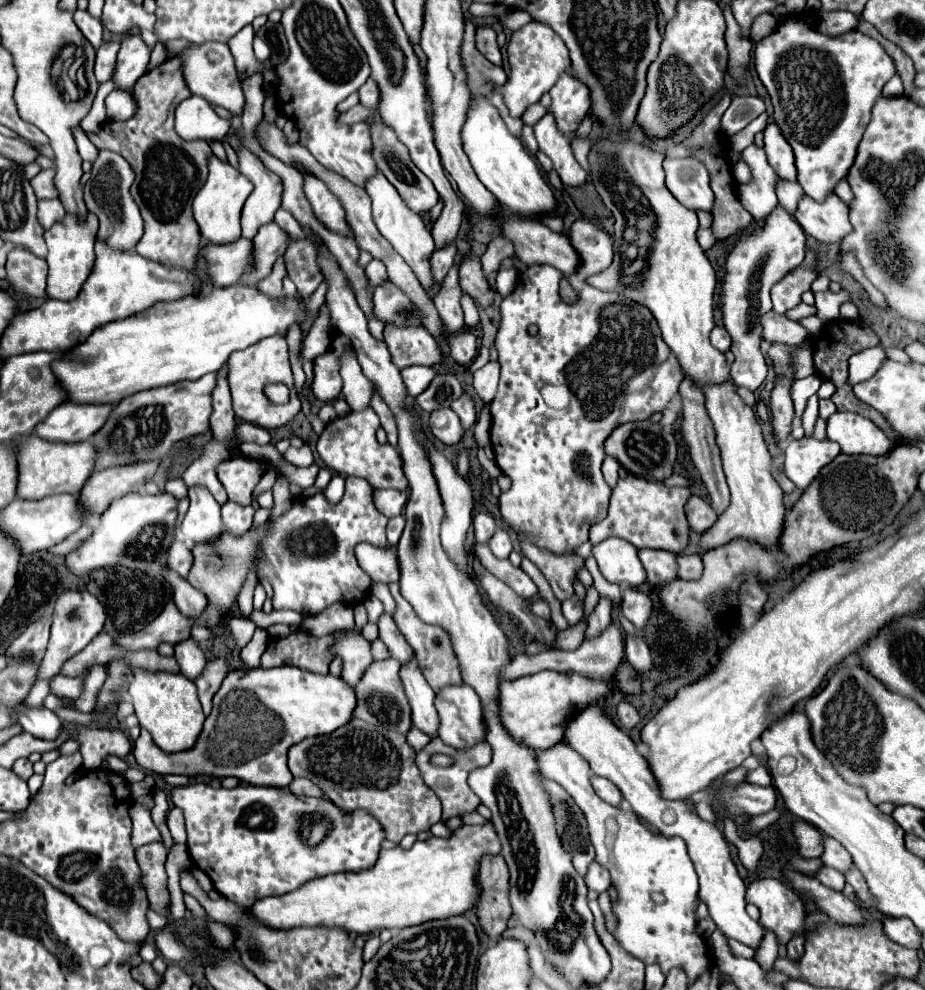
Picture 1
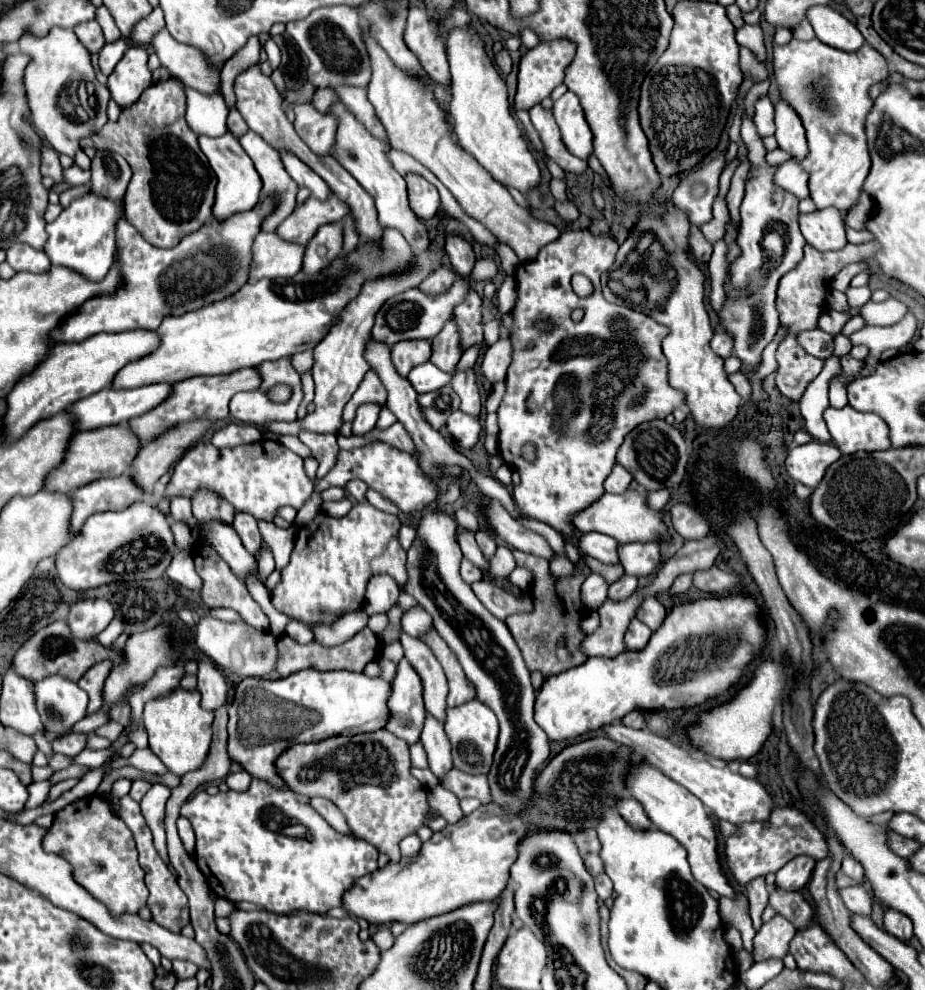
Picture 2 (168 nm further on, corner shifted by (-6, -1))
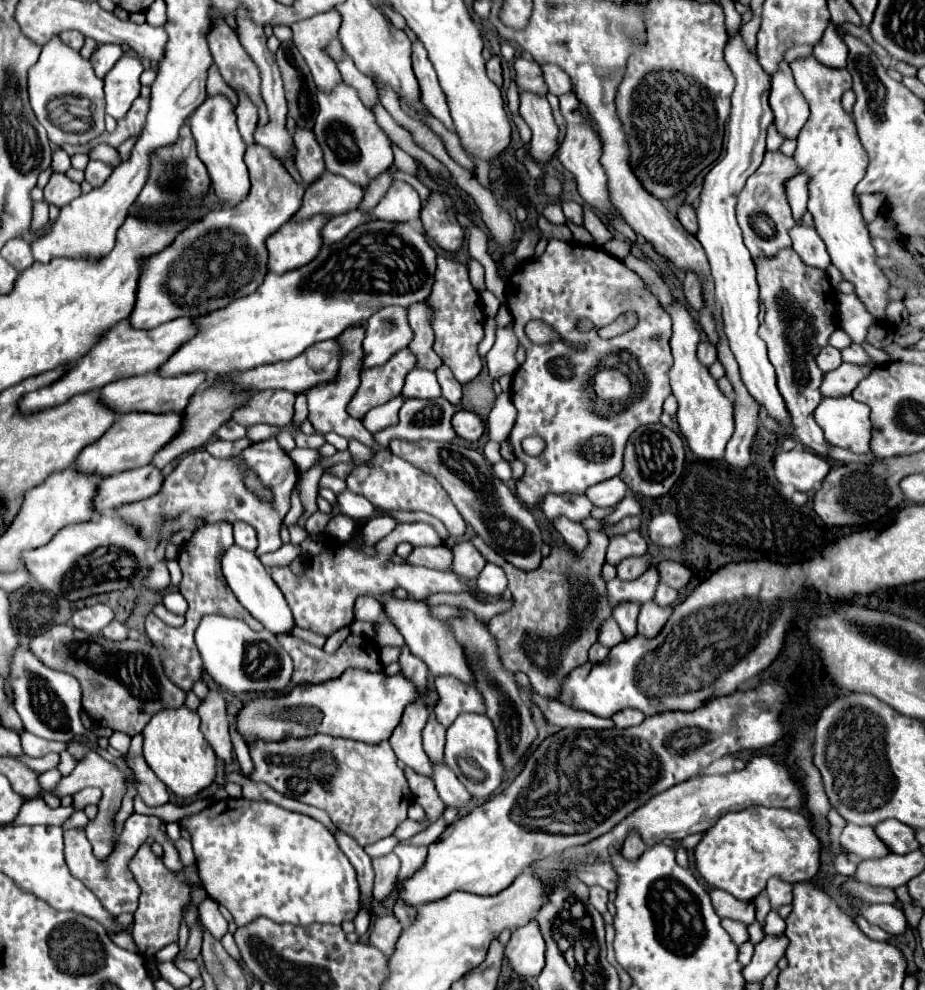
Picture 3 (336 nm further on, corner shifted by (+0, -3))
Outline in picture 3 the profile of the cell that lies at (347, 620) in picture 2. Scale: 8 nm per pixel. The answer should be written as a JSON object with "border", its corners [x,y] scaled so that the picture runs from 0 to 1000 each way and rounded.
{"border":[[[368,634],[365,638],[361,638],[359,642],[355,642],[355,646],[352,646],[352,651],[350,651],[350,659],[355,659],[355,661],[359,661],[372,646],[374,646],[374,642],[378,640],[378,636],[376,634]]]}

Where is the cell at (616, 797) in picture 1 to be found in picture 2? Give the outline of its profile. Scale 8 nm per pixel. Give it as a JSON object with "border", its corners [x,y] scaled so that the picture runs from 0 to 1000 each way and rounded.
{"border":[[[681,804],[668,806],[666,818],[668,818],[685,836],[690,836],[690,838],[696,838],[696,836],[703,836],[703,834],[705,834],[703,828],[701,828],[701,824],[696,822],[694,814],[692,814],[685,806],[681,806]]]}

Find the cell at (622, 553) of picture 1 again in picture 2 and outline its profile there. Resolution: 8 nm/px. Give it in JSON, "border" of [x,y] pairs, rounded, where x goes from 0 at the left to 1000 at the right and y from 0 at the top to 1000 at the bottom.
{"border":[[[638,537],[627,541],[627,552],[631,560],[653,568],[653,570],[670,570],[668,564],[668,547],[655,539],[649,537]]]}

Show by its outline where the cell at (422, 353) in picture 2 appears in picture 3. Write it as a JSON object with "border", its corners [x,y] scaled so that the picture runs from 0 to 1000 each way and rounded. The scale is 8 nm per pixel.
{"border":[[[441,352],[426,358],[415,370],[398,372],[389,377],[389,390],[381,404],[376,406],[374,416],[381,422],[391,424],[398,414],[417,408],[419,404],[432,400],[439,378],[450,370],[450,362]]]}

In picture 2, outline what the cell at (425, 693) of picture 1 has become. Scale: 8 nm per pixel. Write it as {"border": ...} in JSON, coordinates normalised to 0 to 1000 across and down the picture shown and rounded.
{"border":[[[461,719],[461,729],[456,737],[456,752],[463,762],[465,778],[476,786],[489,776],[486,747],[482,745],[480,729],[474,729],[465,719]]]}

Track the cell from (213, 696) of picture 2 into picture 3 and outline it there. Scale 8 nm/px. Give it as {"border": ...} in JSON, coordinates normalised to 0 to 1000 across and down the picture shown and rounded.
{"border":[[[236,697],[225,699],[223,707],[214,715],[214,723],[218,727],[221,745],[225,747],[225,752],[234,760],[234,764],[242,772],[251,772],[255,764],[253,764],[253,758],[251,758],[249,741],[246,741],[246,729],[249,727],[246,727],[246,721],[244,721],[242,705]]]}

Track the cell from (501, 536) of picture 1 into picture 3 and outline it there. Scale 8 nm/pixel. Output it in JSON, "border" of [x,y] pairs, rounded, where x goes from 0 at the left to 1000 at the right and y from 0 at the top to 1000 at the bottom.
{"border":[[[525,570],[523,576],[519,578],[515,590],[517,590],[517,596],[523,602],[528,602],[528,604],[541,602],[547,596],[547,580],[545,580],[545,576],[541,572]]]}

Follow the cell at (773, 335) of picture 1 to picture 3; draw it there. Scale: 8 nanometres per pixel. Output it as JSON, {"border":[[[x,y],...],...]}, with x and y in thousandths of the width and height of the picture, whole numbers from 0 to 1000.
{"border":[[[899,349],[889,352],[886,358],[882,360],[882,368],[886,370],[889,376],[899,376],[899,374],[904,374],[904,372],[910,368],[908,354],[904,354],[904,352],[899,352]]]}

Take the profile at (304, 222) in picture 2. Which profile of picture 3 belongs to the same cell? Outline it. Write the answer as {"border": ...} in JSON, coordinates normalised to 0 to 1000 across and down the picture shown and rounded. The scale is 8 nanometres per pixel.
{"border":[[[350,174],[346,182],[335,186],[329,196],[329,204],[324,214],[316,220],[316,224],[331,222],[342,216],[372,216],[383,210],[394,200],[394,190],[389,186],[381,186],[378,182],[372,182],[372,178],[363,178],[361,174]]]}

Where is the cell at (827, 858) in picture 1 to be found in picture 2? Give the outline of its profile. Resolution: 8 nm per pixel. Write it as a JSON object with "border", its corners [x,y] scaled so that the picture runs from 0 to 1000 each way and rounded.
{"border":[[[837,816],[830,830],[811,830],[800,832],[798,842],[785,846],[785,867],[787,875],[798,889],[798,893],[806,895],[817,885],[828,885],[830,881],[839,881],[856,867],[874,863],[882,869],[897,865],[893,844],[865,820],[858,816]]]}

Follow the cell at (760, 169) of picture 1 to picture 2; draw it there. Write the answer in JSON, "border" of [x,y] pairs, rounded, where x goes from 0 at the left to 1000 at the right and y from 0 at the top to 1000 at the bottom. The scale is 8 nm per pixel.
{"border":[[[850,162],[839,168],[837,186],[863,200],[874,198],[874,176],[867,172],[867,168],[861,162]]]}

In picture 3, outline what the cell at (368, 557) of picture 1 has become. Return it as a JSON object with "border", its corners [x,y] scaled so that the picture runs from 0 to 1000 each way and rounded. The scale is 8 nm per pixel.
{"border":[[[389,602],[383,610],[383,624],[396,628],[409,628],[413,622],[413,608],[402,602]]]}

